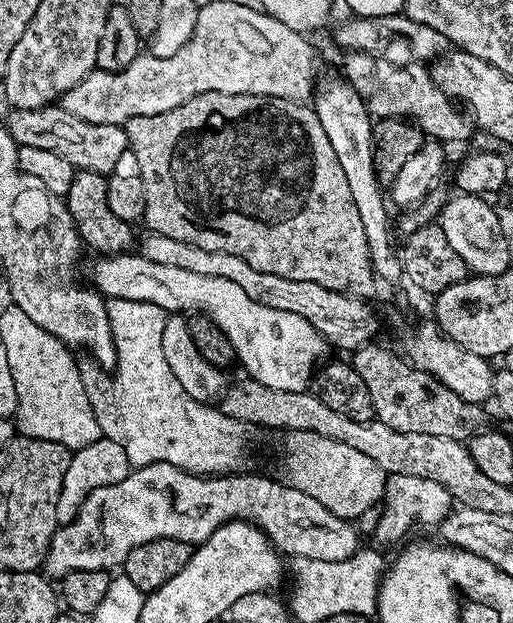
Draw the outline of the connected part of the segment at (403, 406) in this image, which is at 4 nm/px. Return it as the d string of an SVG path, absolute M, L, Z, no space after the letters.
M371 343L352 353L354 369L364 379L372 395L374 415L388 427L416 435L444 435L465 442L487 424L485 408L462 401L456 391L444 387L430 373L414 368L401 352L377 349Z

